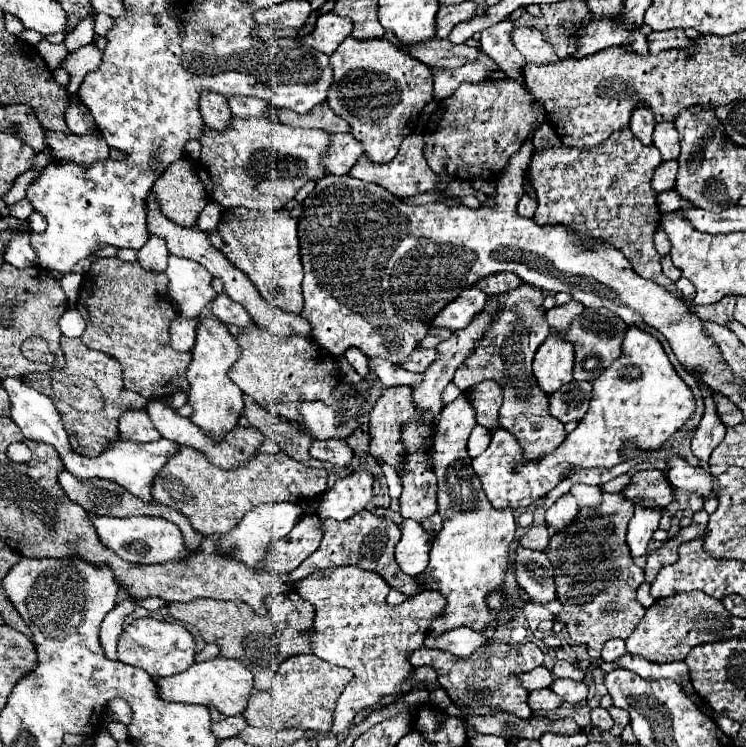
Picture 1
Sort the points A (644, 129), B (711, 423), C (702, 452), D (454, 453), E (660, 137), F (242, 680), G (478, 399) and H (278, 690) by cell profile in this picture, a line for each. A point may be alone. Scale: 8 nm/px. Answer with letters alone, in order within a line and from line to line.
A
B C
D
E
F
G
H

